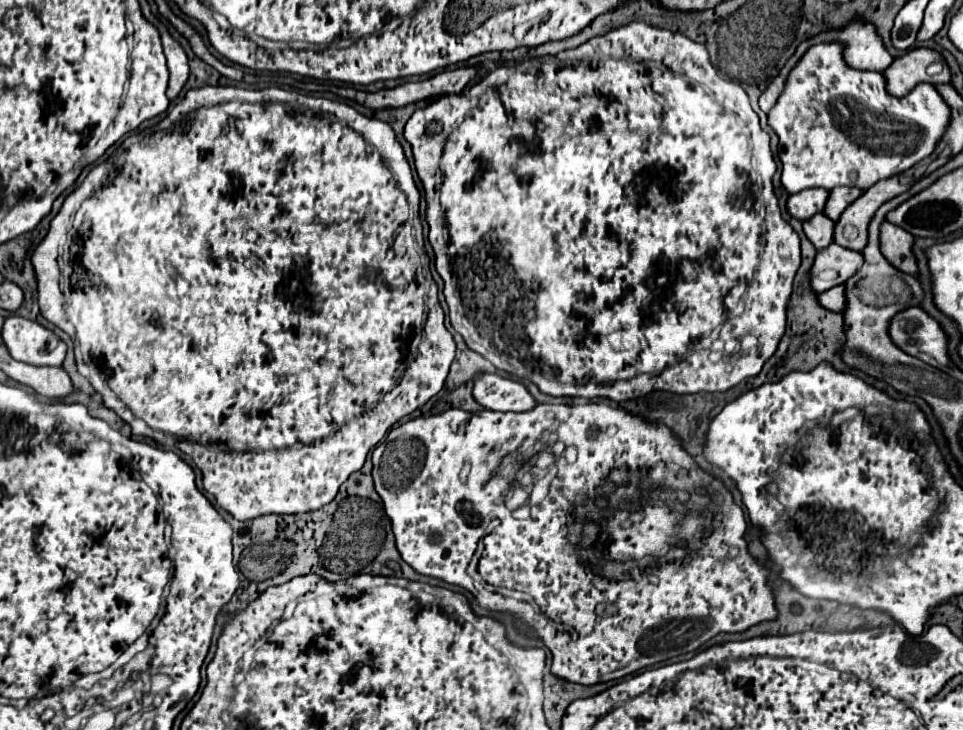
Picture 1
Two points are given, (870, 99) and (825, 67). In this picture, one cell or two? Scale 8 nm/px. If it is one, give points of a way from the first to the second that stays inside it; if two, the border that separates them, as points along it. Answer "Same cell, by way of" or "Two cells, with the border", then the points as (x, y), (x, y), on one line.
Same cell, by way of (846, 85)

